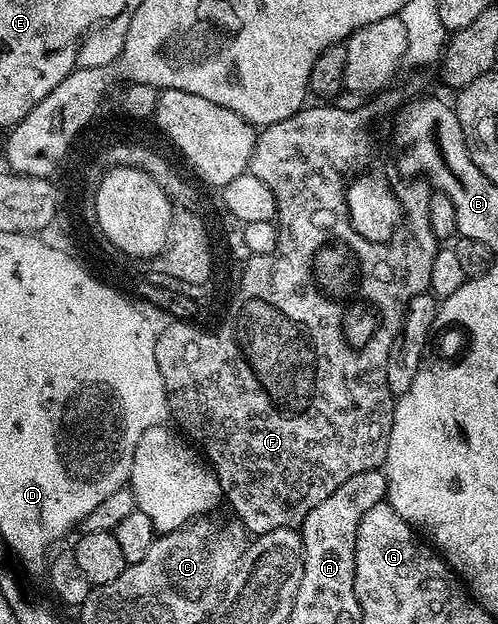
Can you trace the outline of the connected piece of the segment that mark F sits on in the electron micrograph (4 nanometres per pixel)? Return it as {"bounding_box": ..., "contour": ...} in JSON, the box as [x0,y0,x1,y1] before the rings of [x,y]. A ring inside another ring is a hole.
{"bounding_box":[155,97,439,537],"contour":[[[385,97],[370,98],[355,109],[339,109],[334,105],[328,107],[306,105],[291,117],[275,121],[271,126],[262,127],[257,131],[248,174],[259,177],[259,181],[263,181],[263,185],[267,185],[267,189],[275,193],[277,244],[275,249],[271,249],[271,253],[252,256],[243,264],[241,279],[245,287],[249,287],[249,323],[225,323],[225,331],[221,331],[221,335],[197,335],[197,331],[189,331],[189,326],[184,321],[178,321],[167,324],[155,335],[155,361],[163,377],[163,389],[167,393],[172,422],[203,452],[204,458],[217,476],[224,502],[227,507],[229,503],[230,509],[233,510],[230,512],[253,537],[284,527],[300,528],[307,513],[311,513],[311,509],[315,509],[319,501],[327,501],[327,497],[331,497],[331,493],[335,493],[335,489],[339,489],[343,481],[355,477],[355,473],[376,471],[385,462],[395,402],[395,396],[387,389],[389,356],[394,352],[395,340],[400,336],[401,322],[411,297],[424,295],[429,291],[431,265],[435,265],[439,241],[407,239],[407,223],[397,223],[399,219],[397,205],[399,207],[403,205],[397,199],[430,197],[431,188],[421,177],[413,177],[406,181],[396,166],[389,164],[388,167],[381,160],[381,155],[377,152],[377,138],[381,135],[380,123],[389,114],[390,118],[395,111],[391,100],[381,98]],[[309,175],[329,175],[329,183],[333,186],[333,192],[330,195],[319,196],[310,211]]]}

